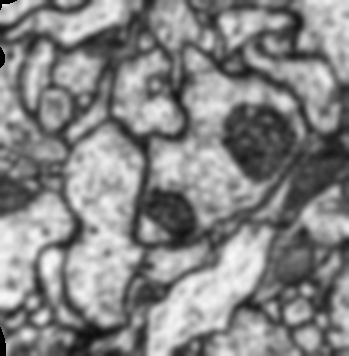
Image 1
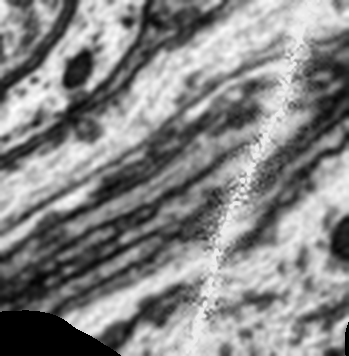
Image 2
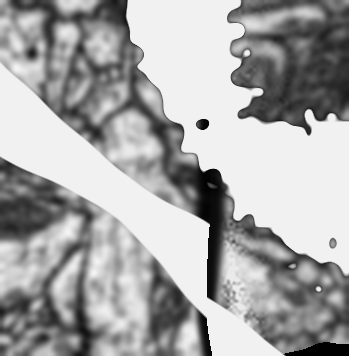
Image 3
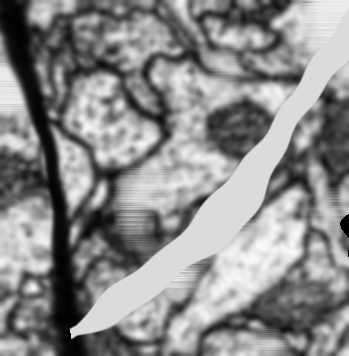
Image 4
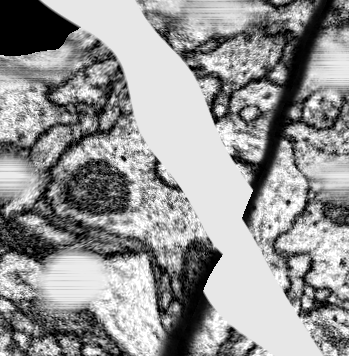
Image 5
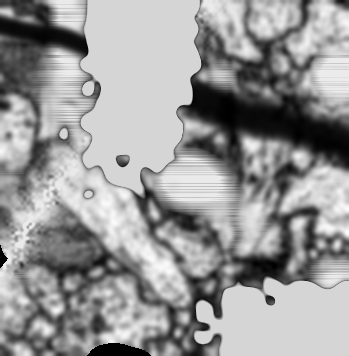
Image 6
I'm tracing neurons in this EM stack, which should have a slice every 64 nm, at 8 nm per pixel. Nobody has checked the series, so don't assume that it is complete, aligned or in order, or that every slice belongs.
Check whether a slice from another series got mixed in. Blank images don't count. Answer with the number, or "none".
2

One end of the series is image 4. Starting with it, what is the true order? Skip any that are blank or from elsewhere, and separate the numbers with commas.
4, 6, 5, 1, 3

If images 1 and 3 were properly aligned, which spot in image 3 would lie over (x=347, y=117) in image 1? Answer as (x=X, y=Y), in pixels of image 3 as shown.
(x=338, y=28)

